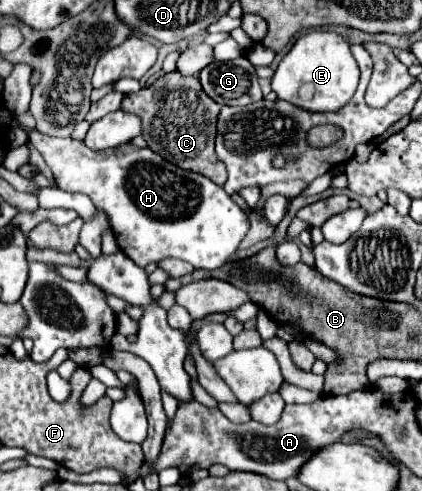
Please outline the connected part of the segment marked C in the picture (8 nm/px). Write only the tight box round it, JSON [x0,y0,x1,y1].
[123,71,225,185]

